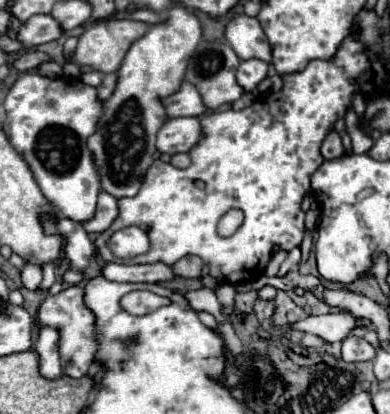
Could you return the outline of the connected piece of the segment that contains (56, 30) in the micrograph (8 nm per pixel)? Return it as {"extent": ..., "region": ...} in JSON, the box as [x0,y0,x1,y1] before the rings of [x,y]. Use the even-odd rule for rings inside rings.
{"extent":[18,16,62,48],"region":[[[32,16],[30,20],[26,20],[26,24],[20,24],[18,28],[18,40],[26,48],[36,48],[60,36],[62,28],[52,16]]]}

